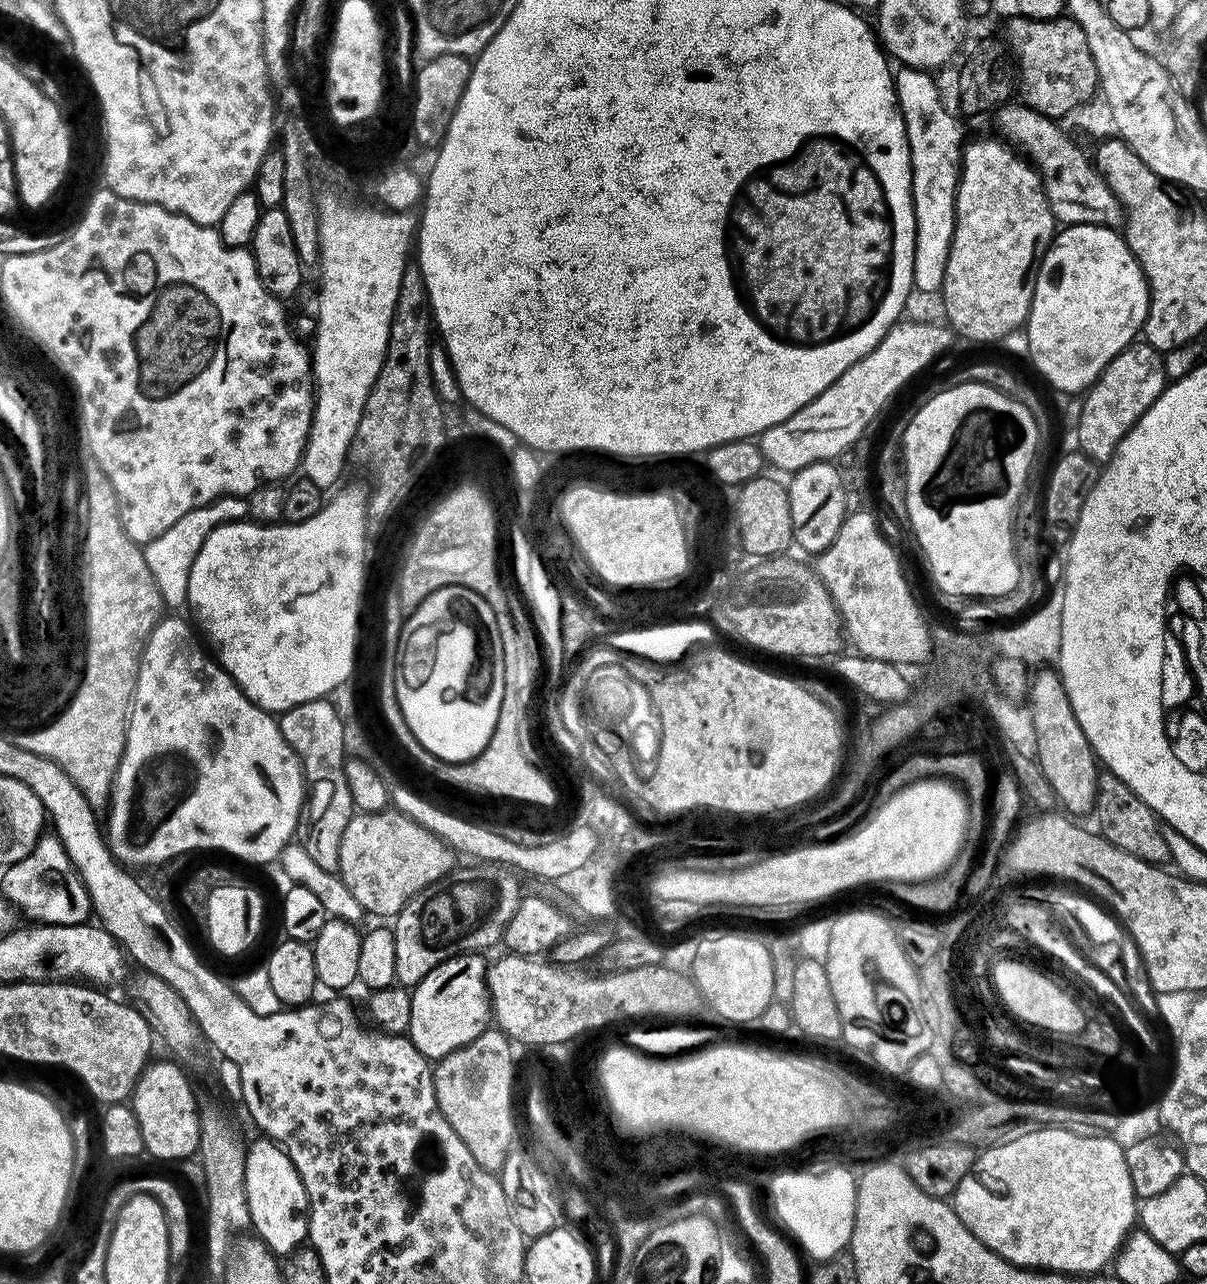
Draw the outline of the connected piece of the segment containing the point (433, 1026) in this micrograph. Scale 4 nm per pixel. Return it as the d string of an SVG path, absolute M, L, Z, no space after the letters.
M480 954L451 956L445 964L440 964L430 974L413 987L411 991L410 1022L406 1034L416 1049L429 1060L439 1060L457 1048L464 1047L487 1031L491 1009L488 998L488 967L485 957Z

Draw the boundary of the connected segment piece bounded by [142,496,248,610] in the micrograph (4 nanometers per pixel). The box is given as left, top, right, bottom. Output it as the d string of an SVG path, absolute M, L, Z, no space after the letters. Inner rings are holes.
M226 496L219 500L213 500L210 504L203 504L201 508L190 510L190 514L178 518L178 522L174 522L174 526L170 526L170 530L158 534L158 538L154 538L150 543L143 545L142 551L146 558L146 566L150 566L150 574L158 586L160 597L164 599L164 603L169 609L176 610L176 607L180 604L180 600L182 604L182 594L187 593L188 591L190 570L194 566L194 558L198 554L198 550L202 550L202 542L206 542L206 538L219 524L231 524L233 520L243 520L247 516L247 499Z

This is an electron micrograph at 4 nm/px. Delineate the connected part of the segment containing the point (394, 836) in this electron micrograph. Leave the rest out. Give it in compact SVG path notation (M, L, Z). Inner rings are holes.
M385 810L382 812L356 812L350 818L346 830L342 834L340 847L340 881L354 894L358 906L369 917L389 916L395 918L411 900L416 899L419 892L432 887L438 881L449 875L448 871L458 861L457 853L442 838L438 838L430 830L421 828L418 822L405 816L399 810Z

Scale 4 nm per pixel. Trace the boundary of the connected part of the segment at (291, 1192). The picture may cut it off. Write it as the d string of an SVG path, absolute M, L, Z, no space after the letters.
M259 1139L248 1144L245 1151L245 1198L250 1224L273 1253L291 1254L309 1239L306 1186L288 1153L274 1140Z

